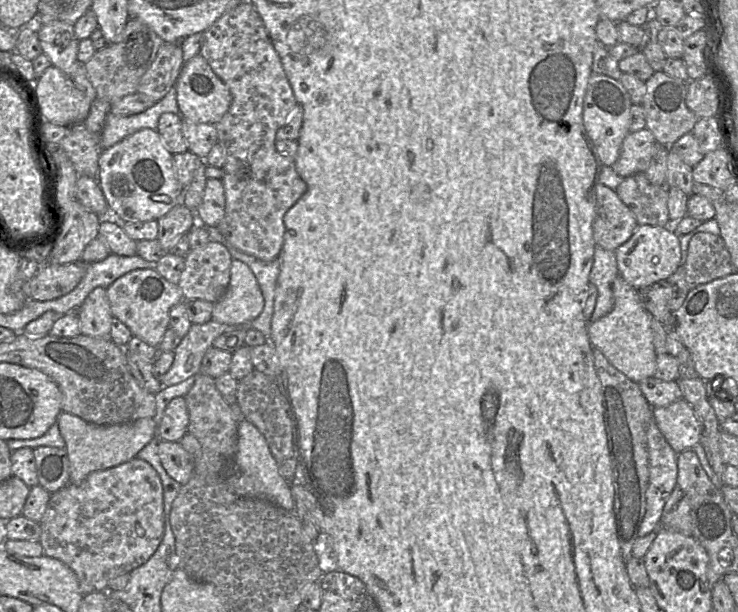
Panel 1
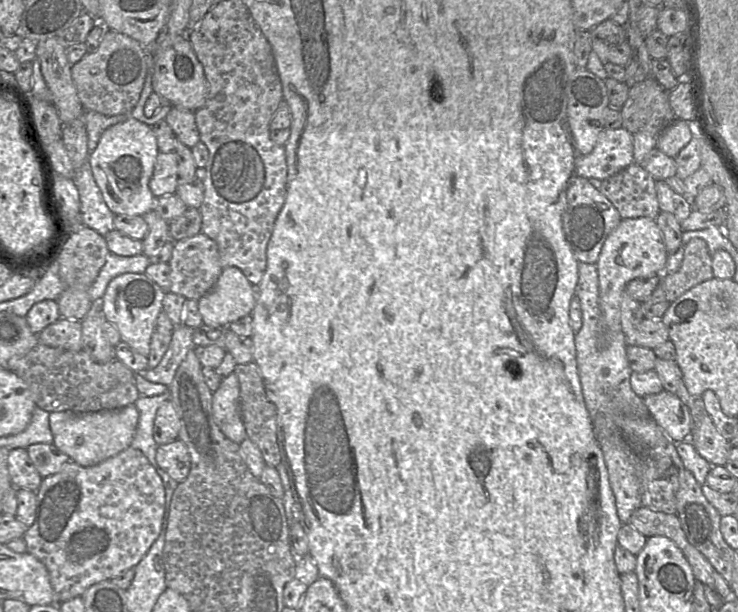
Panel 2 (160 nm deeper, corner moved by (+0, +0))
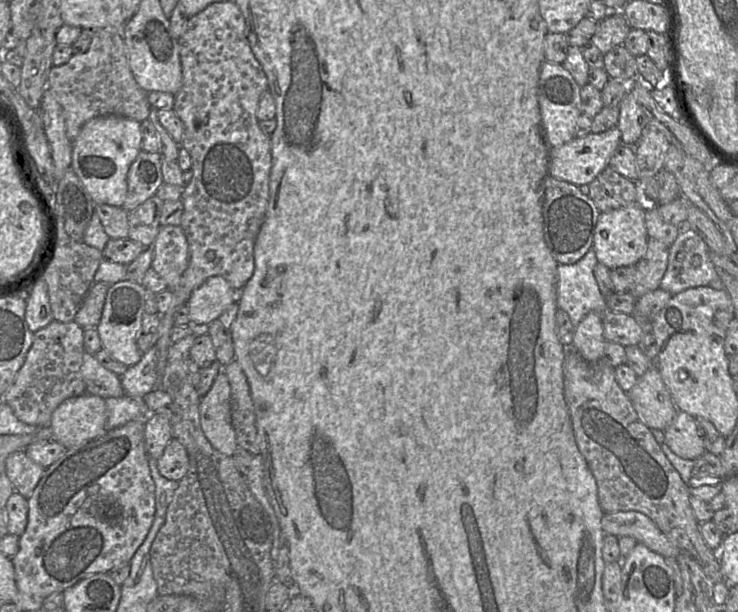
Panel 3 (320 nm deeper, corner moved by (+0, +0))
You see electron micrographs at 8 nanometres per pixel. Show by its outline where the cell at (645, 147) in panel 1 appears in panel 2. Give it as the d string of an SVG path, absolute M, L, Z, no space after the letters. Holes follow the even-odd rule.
M622 127L602 130L594 149L587 155L577 155L575 174L602 181L633 162L633 134Z

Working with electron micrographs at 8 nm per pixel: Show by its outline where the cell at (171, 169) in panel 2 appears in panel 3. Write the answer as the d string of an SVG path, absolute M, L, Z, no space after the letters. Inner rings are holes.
M141 150L129 167L127 195L121 208L131 212L154 196L162 183L161 153Z

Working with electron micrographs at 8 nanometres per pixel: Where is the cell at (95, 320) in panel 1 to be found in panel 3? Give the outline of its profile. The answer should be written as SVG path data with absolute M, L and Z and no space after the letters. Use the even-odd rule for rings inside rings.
M85 351L81 365L81 375L86 386L86 394L100 396L104 399L125 395L120 376L103 367L93 354Z

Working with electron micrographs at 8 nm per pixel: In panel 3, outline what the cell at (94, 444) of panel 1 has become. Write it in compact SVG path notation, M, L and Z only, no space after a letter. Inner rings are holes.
M85 393L62 402L53 412L48 428L52 441L69 449L103 435L106 420L105 399Z

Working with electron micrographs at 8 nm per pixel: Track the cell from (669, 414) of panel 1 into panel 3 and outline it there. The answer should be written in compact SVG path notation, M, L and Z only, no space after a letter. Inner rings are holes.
M654 363L627 392L639 419L650 429L665 431L675 420L676 407Z

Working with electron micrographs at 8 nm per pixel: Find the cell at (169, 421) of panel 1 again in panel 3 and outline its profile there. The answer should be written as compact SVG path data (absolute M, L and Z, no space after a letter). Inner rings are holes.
M149 413L144 425L144 444L148 459L158 460L172 438L169 419L158 413Z

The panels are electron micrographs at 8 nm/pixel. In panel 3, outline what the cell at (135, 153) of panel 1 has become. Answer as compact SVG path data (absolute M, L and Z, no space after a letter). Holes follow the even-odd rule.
M123 116L90 119L72 142L71 168L96 204L121 207L127 195L127 173L141 151L140 123Z

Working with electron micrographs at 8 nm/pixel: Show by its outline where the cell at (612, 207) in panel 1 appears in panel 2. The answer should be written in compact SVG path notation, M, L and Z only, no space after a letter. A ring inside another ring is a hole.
M576 174L567 185L566 202L562 226L572 252L579 263L596 263L606 238L622 218L613 204L587 178Z

